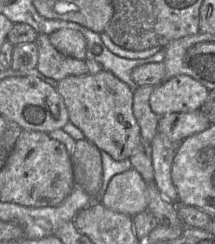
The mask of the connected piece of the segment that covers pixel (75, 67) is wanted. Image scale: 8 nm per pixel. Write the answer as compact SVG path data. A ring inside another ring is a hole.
M38 34L36 69L46 77L60 81L68 76L83 76L89 73L85 60L77 60L61 54L50 42L49 35Z

